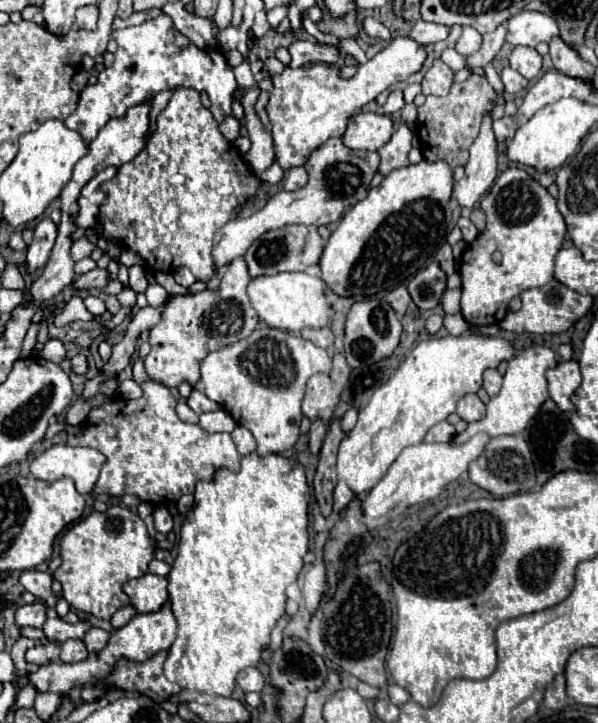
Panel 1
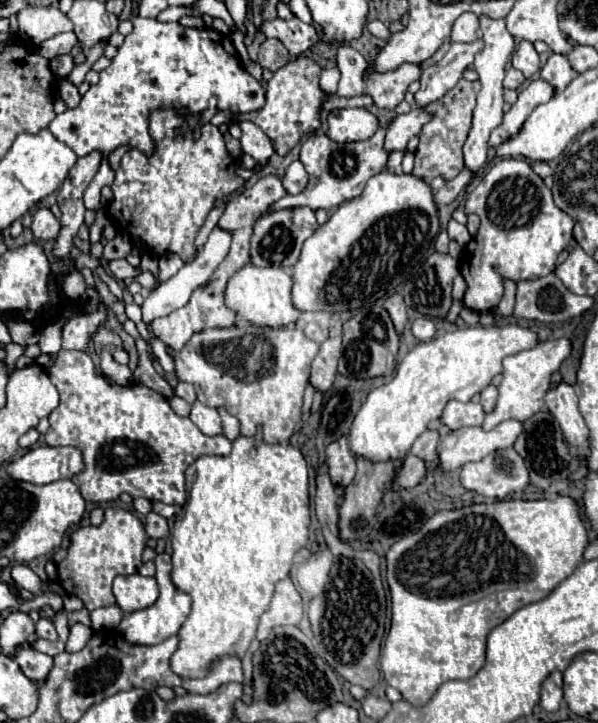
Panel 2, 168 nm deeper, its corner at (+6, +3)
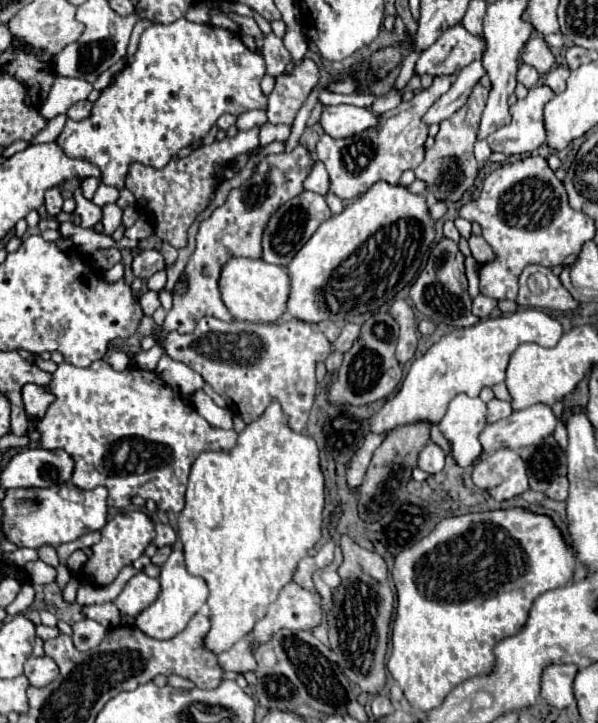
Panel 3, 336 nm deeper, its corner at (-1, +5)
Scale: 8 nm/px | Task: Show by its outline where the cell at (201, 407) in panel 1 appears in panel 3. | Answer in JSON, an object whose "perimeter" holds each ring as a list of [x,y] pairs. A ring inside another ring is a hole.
{"perimeter":[[[163,354],[163,358],[159,360],[155,372],[161,380],[165,380],[173,390],[177,390],[183,396],[195,394],[195,390],[203,388],[203,384],[205,384],[201,374],[191,370],[187,364],[169,358],[167,354]]]}

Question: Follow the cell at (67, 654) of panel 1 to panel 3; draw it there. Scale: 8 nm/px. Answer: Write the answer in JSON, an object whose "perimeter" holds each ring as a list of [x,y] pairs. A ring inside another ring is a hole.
{"perimeter":[[[89,618],[75,622],[71,628],[73,628],[71,638],[73,638],[73,644],[77,646],[77,650],[91,650],[91,648],[99,646],[101,640],[105,638],[105,632],[107,632],[105,626],[101,626],[95,620],[89,620]]]}

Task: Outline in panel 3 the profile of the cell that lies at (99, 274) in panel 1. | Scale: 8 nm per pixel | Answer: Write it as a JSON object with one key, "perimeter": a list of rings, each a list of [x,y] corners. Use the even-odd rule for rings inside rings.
{"perimeter":[[[143,250],[133,260],[133,272],[135,272],[135,276],[139,276],[143,280],[151,278],[155,272],[159,272],[163,268],[165,268],[165,260],[159,250]]]}

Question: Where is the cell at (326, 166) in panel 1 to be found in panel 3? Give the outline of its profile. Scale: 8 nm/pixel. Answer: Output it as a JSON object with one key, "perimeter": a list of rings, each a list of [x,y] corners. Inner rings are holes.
{"perimeter":[[[455,74],[445,78],[435,78],[433,84],[427,90],[417,92],[409,102],[401,102],[397,108],[379,114],[379,122],[375,128],[369,128],[361,134],[355,134],[353,138],[335,140],[327,134],[321,136],[317,142],[317,158],[325,164],[329,178],[331,178],[331,190],[339,198],[355,198],[365,194],[373,184],[385,180],[389,184],[399,184],[399,178],[405,170],[417,168],[425,158],[425,140],[429,126],[423,124],[423,114],[427,108],[449,90],[453,84]]]}

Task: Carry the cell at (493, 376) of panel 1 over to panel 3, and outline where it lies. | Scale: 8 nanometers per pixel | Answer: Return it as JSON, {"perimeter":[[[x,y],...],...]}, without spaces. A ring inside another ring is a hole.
{"perimeter":[[[493,398],[489,404],[487,404],[487,422],[491,424],[491,422],[497,422],[497,420],[501,420],[501,418],[507,418],[507,416],[511,416],[511,412],[513,412],[513,408],[511,408],[511,404],[509,402],[503,402],[503,400],[497,400],[497,398]]]}

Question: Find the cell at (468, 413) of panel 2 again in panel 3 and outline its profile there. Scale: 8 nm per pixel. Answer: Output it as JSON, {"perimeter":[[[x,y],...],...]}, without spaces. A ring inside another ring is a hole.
{"perimeter":[[[459,394],[451,400],[447,414],[437,424],[451,444],[451,456],[461,468],[469,468],[483,456],[479,434],[485,428],[487,404],[481,398]]]}

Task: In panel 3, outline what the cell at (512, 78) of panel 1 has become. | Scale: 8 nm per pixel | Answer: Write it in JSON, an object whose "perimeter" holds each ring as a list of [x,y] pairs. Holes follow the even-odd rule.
{"perimeter":[[[521,64],[519,72],[517,72],[517,80],[519,80],[521,84],[525,84],[527,88],[533,88],[533,86],[539,82],[539,74],[537,74],[537,70],[535,70],[533,66]]]}

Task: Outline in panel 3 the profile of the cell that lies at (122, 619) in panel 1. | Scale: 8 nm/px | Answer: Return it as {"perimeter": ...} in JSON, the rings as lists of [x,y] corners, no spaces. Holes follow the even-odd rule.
{"perimeter":[[[113,602],[99,604],[99,606],[83,606],[83,614],[95,622],[101,622],[105,628],[119,626],[119,610]]]}

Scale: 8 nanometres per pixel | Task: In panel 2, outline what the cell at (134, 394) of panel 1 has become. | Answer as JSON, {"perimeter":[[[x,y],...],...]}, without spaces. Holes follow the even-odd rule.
{"perimeter":[[[102,351],[101,358],[101,371],[112,378],[116,384],[120,386],[130,386],[132,384],[132,372],[128,370],[128,366],[122,366],[122,364],[116,364],[112,354],[108,351]]]}

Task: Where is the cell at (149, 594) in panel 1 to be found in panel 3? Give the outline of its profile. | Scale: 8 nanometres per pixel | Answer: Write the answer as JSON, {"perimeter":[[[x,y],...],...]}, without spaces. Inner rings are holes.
{"perimeter":[[[137,572],[121,590],[121,594],[113,600],[113,604],[119,608],[121,614],[137,616],[143,612],[149,604],[155,602],[161,586],[157,578],[147,576],[145,572]]]}

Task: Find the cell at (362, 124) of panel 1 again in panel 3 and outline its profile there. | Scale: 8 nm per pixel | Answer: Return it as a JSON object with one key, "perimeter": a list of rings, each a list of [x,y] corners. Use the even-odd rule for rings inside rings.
{"perimeter":[[[347,104],[325,106],[319,124],[331,138],[349,138],[353,134],[361,134],[367,128],[373,128],[377,124],[377,116],[369,108]]]}

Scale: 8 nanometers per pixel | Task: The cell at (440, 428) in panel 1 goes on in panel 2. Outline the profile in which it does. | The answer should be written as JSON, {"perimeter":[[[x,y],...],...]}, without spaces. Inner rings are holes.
{"perimeter":[[[426,430],[426,432],[422,432],[416,438],[416,442],[412,446],[412,452],[416,456],[422,456],[424,460],[436,460],[436,444],[438,444],[438,438],[440,438],[438,430]]]}

